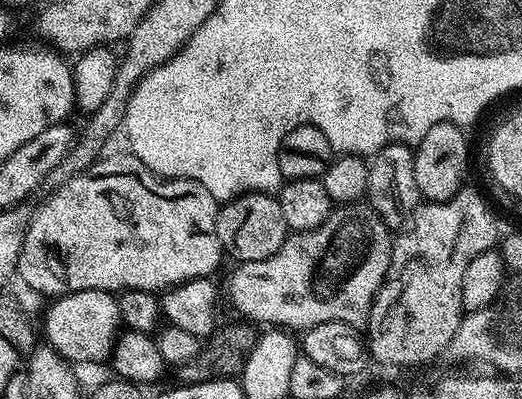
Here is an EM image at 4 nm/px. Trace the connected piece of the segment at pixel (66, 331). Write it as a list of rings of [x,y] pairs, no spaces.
[[[79,290],[73,294],[62,294],[48,310],[44,318],[44,334],[48,337],[47,345],[69,363],[100,362],[111,359],[112,348],[116,344],[118,331],[121,329],[120,304],[115,293],[106,290]]]

